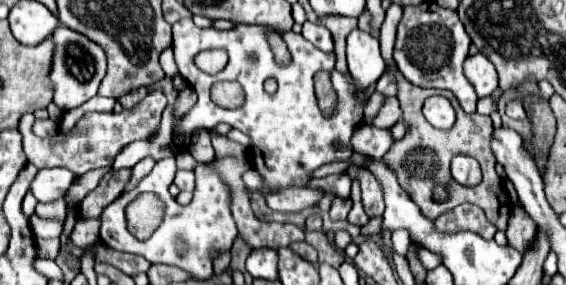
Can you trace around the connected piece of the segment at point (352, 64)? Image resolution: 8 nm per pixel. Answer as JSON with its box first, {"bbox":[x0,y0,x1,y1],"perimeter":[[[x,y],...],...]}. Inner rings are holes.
{"bbox":[347,28,385,86],"perimeter":[[[355,28],[347,38],[347,64],[353,78],[363,86],[373,86],[385,72],[385,62],[379,54],[379,38]]]}

